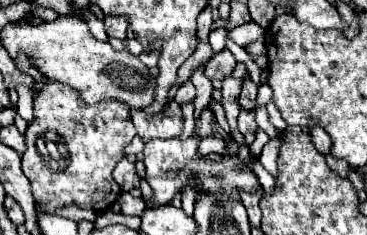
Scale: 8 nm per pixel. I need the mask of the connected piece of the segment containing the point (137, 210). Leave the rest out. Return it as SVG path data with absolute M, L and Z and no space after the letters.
M123 192L117 202L121 204L121 212L127 216L141 216L145 210L145 202L141 198L133 198L129 192Z

